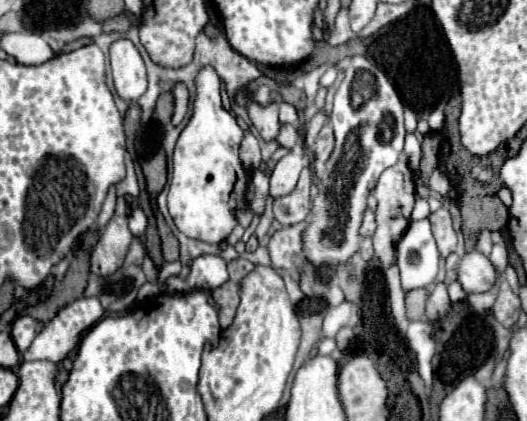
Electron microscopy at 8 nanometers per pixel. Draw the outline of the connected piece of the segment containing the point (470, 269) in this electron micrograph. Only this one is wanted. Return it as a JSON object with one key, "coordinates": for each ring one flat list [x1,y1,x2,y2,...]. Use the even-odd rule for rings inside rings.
{"coordinates":[[469,250,461,256,457,264,457,282,465,294,487,292,495,284,497,272,491,260,479,250]]}

